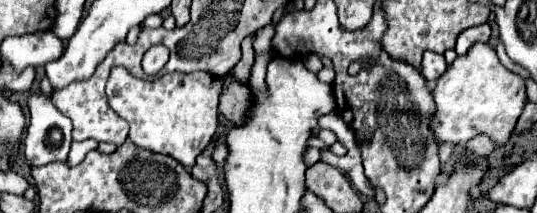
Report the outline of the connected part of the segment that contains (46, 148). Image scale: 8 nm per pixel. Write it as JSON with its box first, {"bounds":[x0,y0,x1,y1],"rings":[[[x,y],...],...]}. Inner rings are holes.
{"bounds":[26,93,72,167],"rings":[[[32,93],[28,97],[28,111],[30,111],[30,119],[28,119],[28,129],[26,129],[26,163],[30,167],[34,165],[48,165],[52,161],[66,161],[68,151],[70,151],[70,143],[72,143],[72,121],[68,117],[64,117],[56,105],[52,103],[50,97],[46,97],[44,93]]]}

